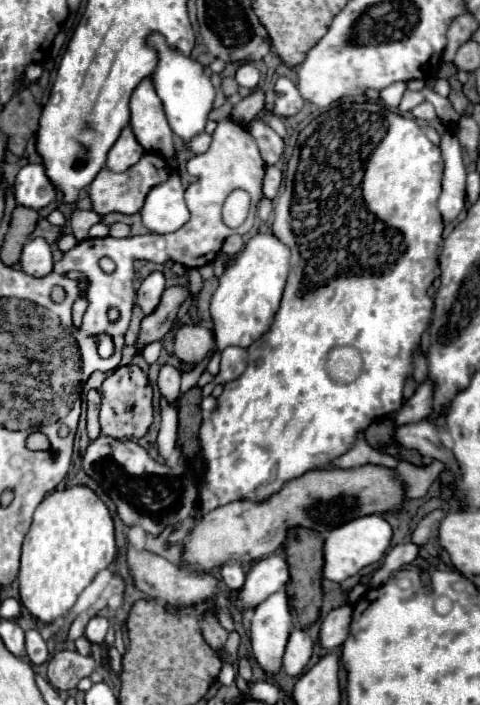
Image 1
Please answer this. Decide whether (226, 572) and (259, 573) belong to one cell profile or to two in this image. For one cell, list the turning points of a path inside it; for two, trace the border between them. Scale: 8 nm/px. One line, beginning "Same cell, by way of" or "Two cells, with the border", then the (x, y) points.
Two cells, with the border (237, 593), (241, 590), (241, 587), (243, 587), (244, 585), (247, 569)

